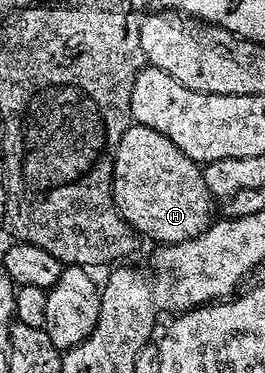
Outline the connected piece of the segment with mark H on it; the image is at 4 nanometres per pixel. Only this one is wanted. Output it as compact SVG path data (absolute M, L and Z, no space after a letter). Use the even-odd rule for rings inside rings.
M133 124L125 136L121 136L121 144L117 144L115 149L115 173L111 175L111 187L115 207L123 219L135 229L136 235L144 239L152 238L155 244L193 240L193 236L201 236L201 232L211 227L213 199L205 184L200 163L185 156L185 152L181 152L181 148L177 148L169 136L161 136L161 132L153 132L153 128Z

